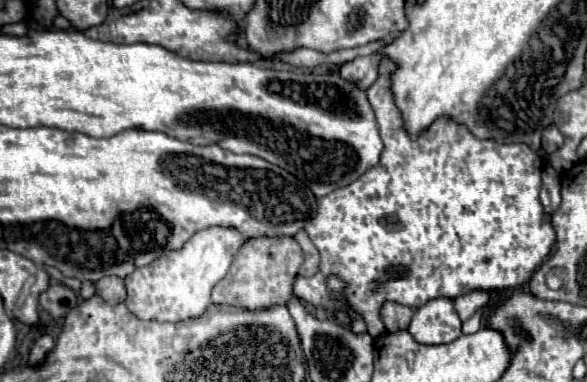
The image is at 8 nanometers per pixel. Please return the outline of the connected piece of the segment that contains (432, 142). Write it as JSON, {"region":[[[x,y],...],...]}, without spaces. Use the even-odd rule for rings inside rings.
{"region":[[[383,57],[379,63],[379,77],[367,89],[385,145],[381,161],[349,187],[331,191],[317,201],[317,215],[305,225],[305,231],[321,255],[319,273],[295,281],[295,295],[299,299],[329,311],[351,309],[359,313],[373,339],[387,333],[381,321],[381,307],[385,301],[417,309],[431,299],[455,299],[473,289],[515,289],[531,279],[533,271],[547,259],[555,243],[551,215],[545,215],[539,201],[543,159],[539,157],[537,165],[537,153],[525,143],[477,139],[469,135],[465,125],[455,123],[447,115],[435,119],[417,139],[413,139],[405,131],[405,121],[401,119],[401,111],[391,91],[391,75],[395,69],[395,63]],[[329,275],[345,283],[339,297],[327,289]]]}

